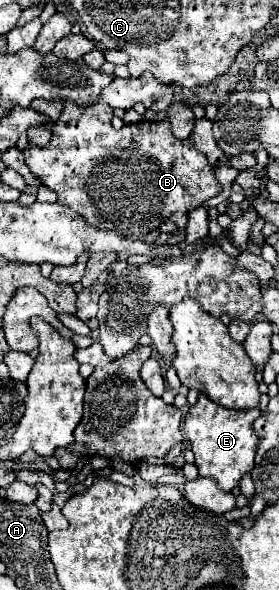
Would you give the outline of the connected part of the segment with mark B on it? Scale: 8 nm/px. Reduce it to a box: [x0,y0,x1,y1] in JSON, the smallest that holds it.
[23,102,221,240]

